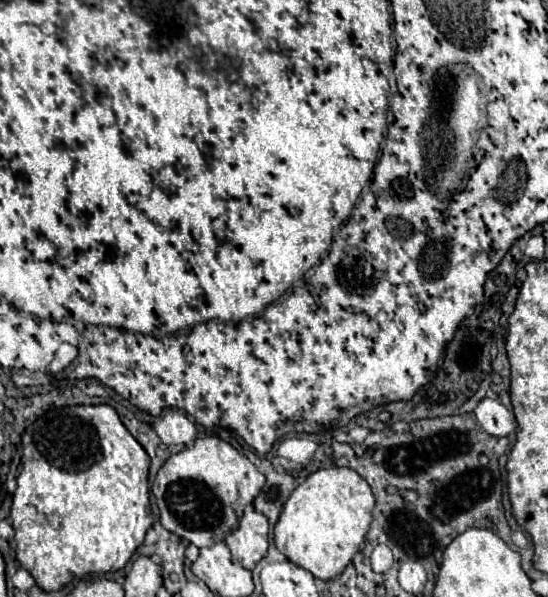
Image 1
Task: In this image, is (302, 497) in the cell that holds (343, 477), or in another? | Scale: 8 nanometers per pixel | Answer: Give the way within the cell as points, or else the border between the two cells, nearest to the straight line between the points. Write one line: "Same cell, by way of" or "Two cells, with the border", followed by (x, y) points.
Same cell, by way of (324, 489)

